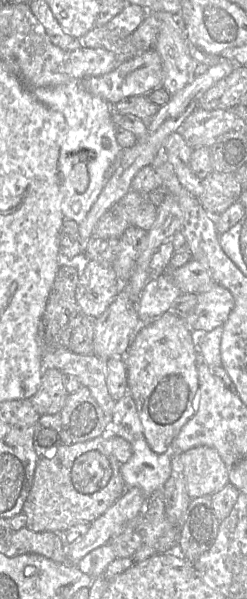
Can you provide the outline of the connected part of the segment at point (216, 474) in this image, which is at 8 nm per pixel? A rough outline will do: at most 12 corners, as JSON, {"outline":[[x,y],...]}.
{"outline":[[214,448],[180,456],[190,498],[211,496],[229,483]]}

